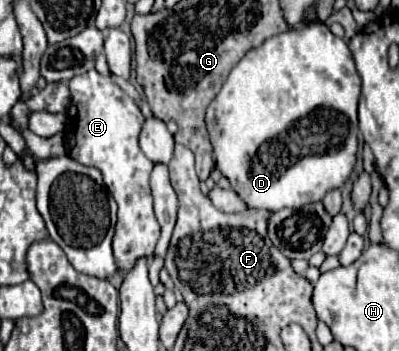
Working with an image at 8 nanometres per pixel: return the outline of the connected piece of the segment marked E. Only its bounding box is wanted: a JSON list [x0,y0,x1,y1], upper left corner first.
[65,68,159,272]

